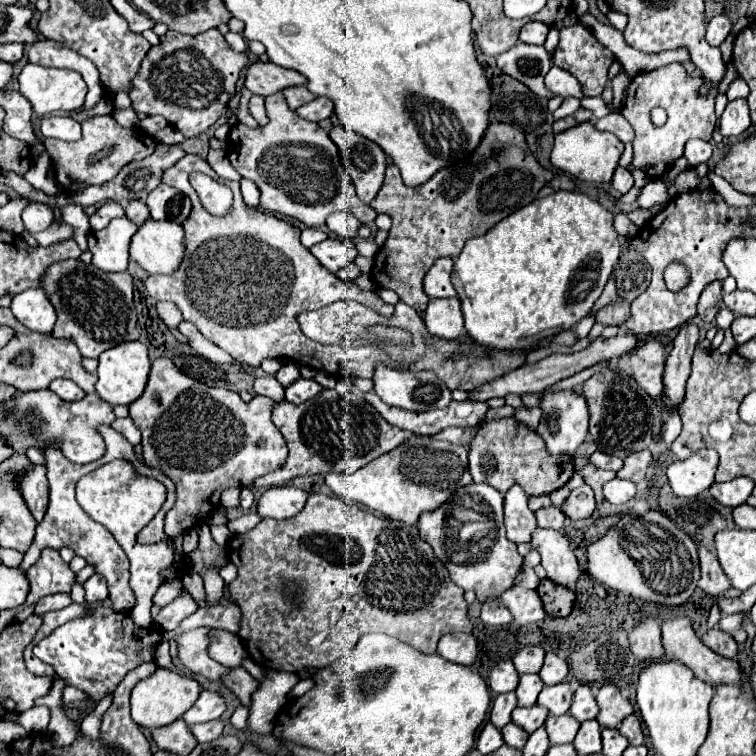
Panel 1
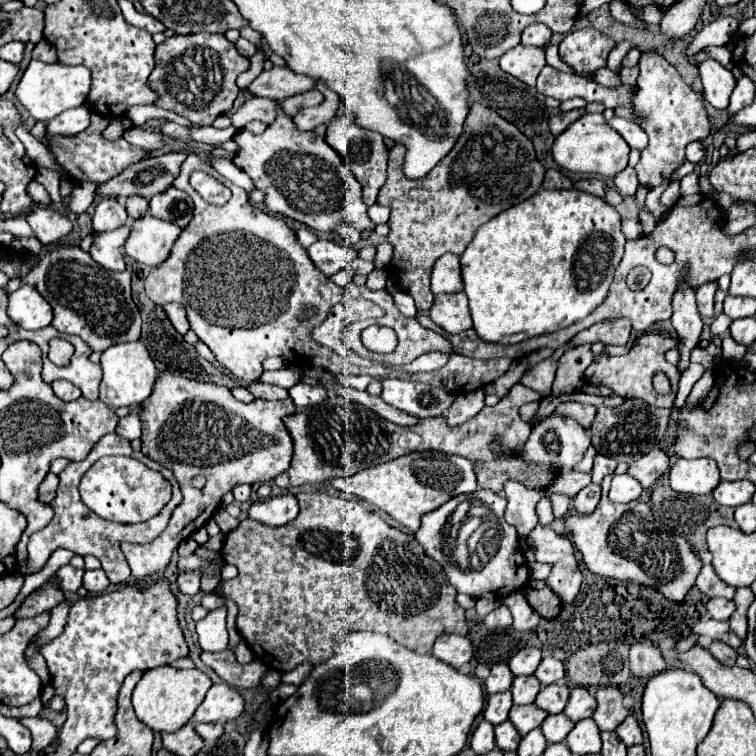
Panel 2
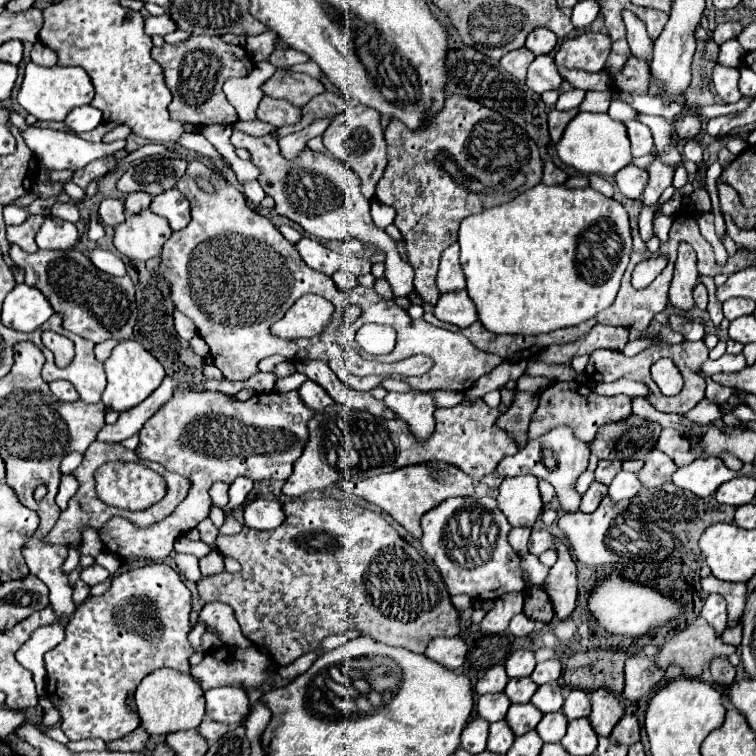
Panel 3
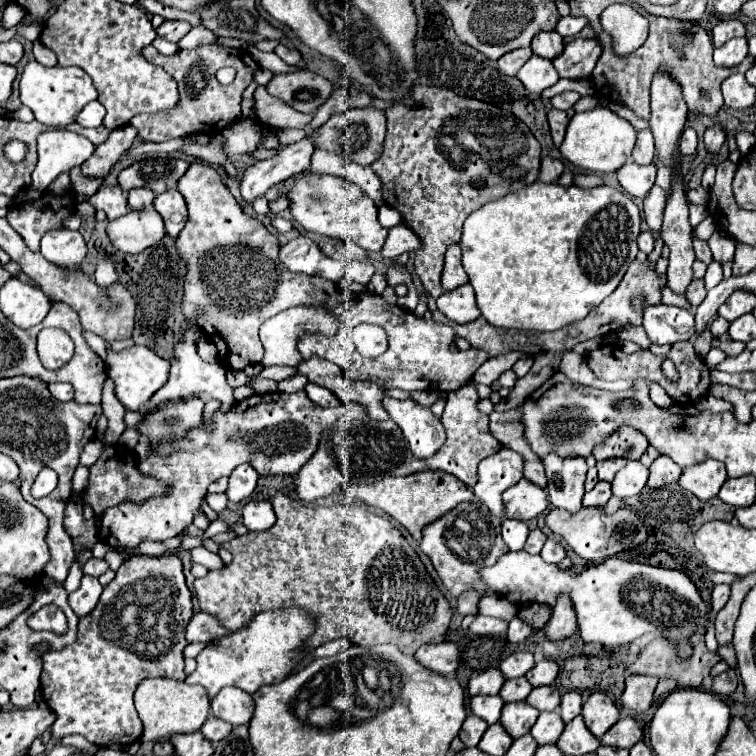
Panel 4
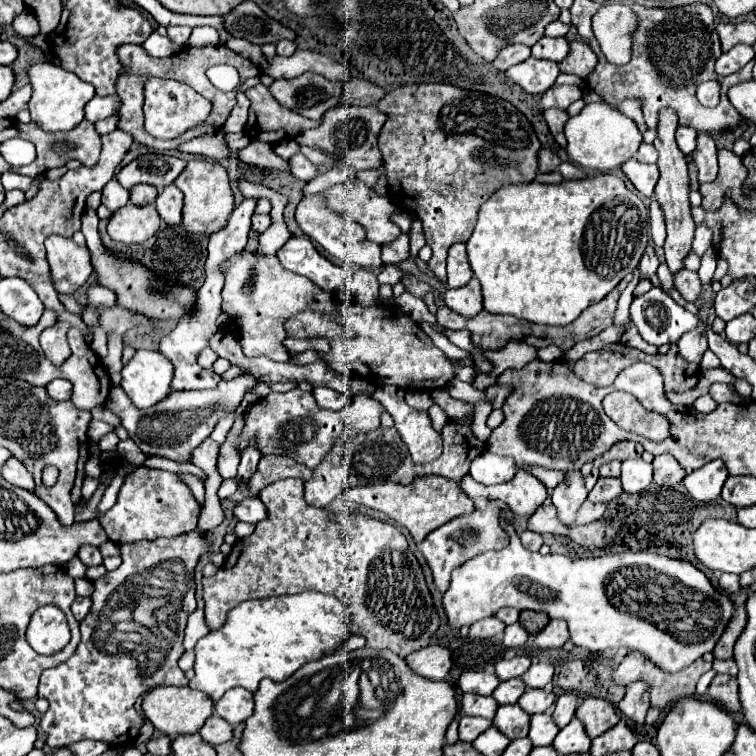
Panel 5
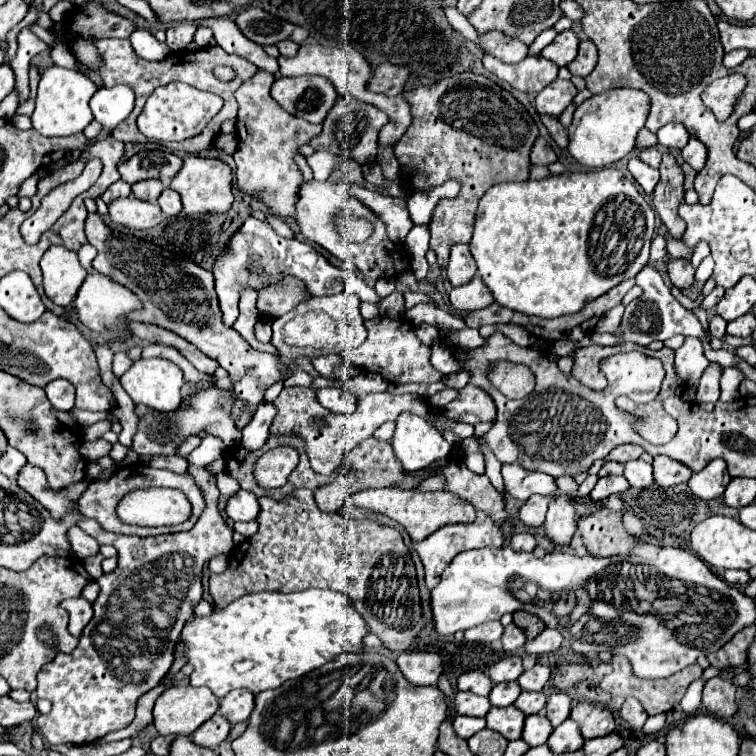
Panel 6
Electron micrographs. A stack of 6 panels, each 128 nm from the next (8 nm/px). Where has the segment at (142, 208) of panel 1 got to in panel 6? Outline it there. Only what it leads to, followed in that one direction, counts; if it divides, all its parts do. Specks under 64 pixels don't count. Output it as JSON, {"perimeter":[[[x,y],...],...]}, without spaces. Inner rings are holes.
{"perimeter":[[[142,180],[142,182],[136,182],[132,186],[132,194],[134,198],[140,198],[140,200],[148,200],[148,202],[156,202],[158,196],[162,194],[164,186],[160,180]]]}

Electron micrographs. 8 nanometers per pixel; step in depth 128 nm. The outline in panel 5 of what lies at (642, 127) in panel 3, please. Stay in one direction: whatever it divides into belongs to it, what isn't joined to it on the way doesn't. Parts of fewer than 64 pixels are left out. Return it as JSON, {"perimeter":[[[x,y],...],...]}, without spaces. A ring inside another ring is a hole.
{"perimeter":[[[642,142],[642,144],[640,144],[640,150],[636,152],[636,160],[644,162],[644,164],[656,164],[656,160],[658,160],[658,152],[656,152],[656,148],[654,148],[652,144]]]}

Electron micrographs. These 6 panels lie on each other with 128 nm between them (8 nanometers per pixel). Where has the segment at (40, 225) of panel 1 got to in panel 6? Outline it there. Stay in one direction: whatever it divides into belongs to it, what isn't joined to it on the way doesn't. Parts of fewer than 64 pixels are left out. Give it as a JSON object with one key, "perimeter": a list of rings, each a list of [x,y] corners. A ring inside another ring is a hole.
{"perimeter":[[[52,246],[42,256],[40,268],[44,274],[46,296],[54,304],[68,308],[86,276],[84,268],[78,262],[76,252],[64,246]]]}

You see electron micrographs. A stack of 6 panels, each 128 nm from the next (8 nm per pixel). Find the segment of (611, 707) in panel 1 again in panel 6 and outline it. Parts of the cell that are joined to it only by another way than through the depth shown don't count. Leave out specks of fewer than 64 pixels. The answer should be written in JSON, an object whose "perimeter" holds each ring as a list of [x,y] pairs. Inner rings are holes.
{"perimeter":[[[576,704],[570,712],[570,718],[580,726],[580,734],[584,740],[606,736],[614,730],[614,716],[608,708],[598,704]]]}

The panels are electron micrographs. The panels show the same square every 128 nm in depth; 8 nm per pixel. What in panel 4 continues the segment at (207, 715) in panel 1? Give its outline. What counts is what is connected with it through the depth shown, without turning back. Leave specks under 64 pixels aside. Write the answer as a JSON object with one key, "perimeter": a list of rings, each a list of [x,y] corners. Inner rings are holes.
{"perimeter":[[[230,686],[230,688],[222,688],[218,696],[210,700],[210,708],[216,718],[232,726],[240,726],[250,722],[254,712],[254,700],[248,692]]]}

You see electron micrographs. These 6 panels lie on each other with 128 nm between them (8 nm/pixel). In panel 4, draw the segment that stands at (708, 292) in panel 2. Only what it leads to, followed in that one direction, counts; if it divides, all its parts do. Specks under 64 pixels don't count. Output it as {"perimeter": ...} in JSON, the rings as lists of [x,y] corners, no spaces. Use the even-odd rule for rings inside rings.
{"perimeter":[[[694,278],[692,282],[690,282],[690,286],[688,286],[688,290],[686,290],[686,300],[690,302],[690,306],[692,308],[696,308],[702,300],[704,300],[704,296],[706,296],[706,288],[704,288],[704,280],[698,280],[698,278]]]}

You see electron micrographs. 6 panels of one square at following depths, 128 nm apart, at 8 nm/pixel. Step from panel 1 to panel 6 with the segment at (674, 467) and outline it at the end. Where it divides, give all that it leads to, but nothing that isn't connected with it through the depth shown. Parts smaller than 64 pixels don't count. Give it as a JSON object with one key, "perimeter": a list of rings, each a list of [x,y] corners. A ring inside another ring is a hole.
{"perimeter":[[[716,458],[704,470],[696,472],[690,478],[688,486],[690,486],[690,490],[698,498],[702,498],[702,500],[714,500],[714,498],[720,498],[724,494],[724,490],[730,484],[730,480],[732,478],[730,478],[730,474],[726,470],[726,462],[720,460],[720,458]]]}

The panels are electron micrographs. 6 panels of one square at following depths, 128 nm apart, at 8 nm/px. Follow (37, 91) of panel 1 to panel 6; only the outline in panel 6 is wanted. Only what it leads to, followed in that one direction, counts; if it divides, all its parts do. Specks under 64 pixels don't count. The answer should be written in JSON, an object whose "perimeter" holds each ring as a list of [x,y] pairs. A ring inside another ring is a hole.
{"perimeter":[[[60,66],[46,68],[38,84],[36,108],[32,114],[32,128],[42,136],[68,136],[68,134],[82,132],[94,120],[88,106],[88,100],[92,98],[94,92],[96,92],[96,84],[88,76]]]}

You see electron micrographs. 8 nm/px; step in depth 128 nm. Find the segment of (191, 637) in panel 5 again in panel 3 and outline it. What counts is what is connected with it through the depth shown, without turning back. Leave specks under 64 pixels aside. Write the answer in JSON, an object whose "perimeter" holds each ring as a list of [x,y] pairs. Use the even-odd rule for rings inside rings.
{"perimeter":[[[210,602],[202,608],[198,620],[206,630],[214,632],[226,646],[250,646],[252,642],[242,634],[240,624],[234,618],[234,610],[222,602]]]}

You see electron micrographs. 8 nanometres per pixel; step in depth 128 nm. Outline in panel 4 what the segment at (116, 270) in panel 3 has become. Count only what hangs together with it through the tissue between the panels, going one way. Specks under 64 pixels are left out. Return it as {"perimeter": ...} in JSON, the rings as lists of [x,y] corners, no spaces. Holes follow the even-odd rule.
{"perimeter":[[[106,260],[98,262],[98,270],[96,270],[96,284],[98,284],[100,288],[110,288],[116,280],[118,280],[118,274],[116,274],[114,266],[112,266],[110,262],[106,262]]]}

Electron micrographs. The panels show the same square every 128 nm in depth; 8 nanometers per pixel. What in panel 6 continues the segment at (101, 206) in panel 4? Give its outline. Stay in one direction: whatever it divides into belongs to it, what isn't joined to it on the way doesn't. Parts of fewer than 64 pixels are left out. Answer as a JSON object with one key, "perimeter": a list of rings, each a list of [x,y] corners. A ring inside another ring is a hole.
{"perimeter":[[[118,180],[102,194],[102,200],[106,204],[110,204],[114,198],[124,198],[124,196],[130,196],[130,184],[124,182],[124,180]]]}

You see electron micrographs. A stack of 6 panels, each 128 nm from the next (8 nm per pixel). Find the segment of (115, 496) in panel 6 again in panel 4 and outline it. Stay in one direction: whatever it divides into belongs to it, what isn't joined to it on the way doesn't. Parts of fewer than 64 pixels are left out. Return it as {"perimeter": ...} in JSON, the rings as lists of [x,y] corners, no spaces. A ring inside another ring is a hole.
{"perimeter":[[[306,392],[254,394],[252,398],[238,402],[228,414],[216,412],[212,432],[206,432],[202,424],[196,432],[190,432],[184,442],[160,444],[148,460],[138,464],[144,476],[164,482],[166,492],[140,504],[126,500],[124,504],[108,508],[100,522],[100,540],[108,542],[110,546],[118,544],[124,548],[134,548],[142,540],[162,542],[178,536],[188,524],[192,524],[194,512],[200,508],[208,486],[216,478],[230,476],[232,470],[244,462],[252,464],[260,476],[296,474],[318,450],[322,432],[332,428],[338,418],[366,420],[368,412],[360,404],[320,408],[306,396]]]}

